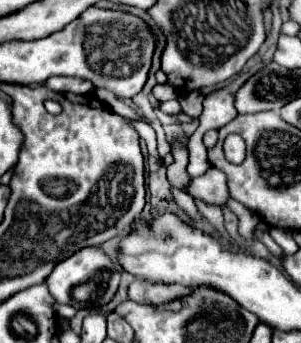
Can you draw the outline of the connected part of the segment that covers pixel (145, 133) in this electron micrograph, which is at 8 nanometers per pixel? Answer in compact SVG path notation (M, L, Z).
M127 120L137 131L140 138L146 142L148 152L151 156L159 158L157 151L157 139L154 129L142 121Z

